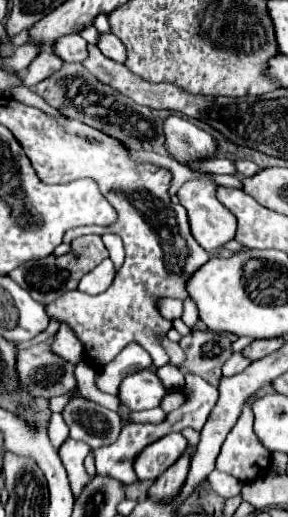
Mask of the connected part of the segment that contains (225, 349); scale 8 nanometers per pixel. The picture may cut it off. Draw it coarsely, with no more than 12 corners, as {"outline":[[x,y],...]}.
{"outline":[[191,330],[183,370],[217,386],[233,354],[225,332]]}

